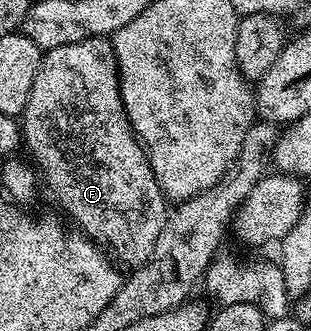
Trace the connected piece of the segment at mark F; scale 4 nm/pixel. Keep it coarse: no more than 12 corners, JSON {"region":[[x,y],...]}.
{"region":[[113,41],[45,51],[25,149],[69,221],[146,263],[168,199]]}

